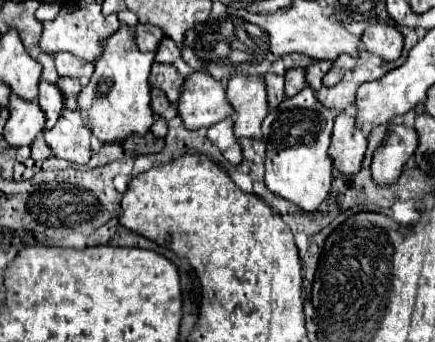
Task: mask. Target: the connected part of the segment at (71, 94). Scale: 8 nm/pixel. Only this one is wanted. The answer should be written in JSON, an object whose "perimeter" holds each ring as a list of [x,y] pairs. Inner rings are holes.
{"perimeter":[[[58,78],[56,84],[58,84],[58,88],[60,88],[62,94],[64,94],[66,108],[76,110],[76,108],[78,108],[78,106],[76,106],[76,98],[78,98],[78,94],[80,94],[80,90],[82,90],[80,80],[78,80],[78,78]]]}

